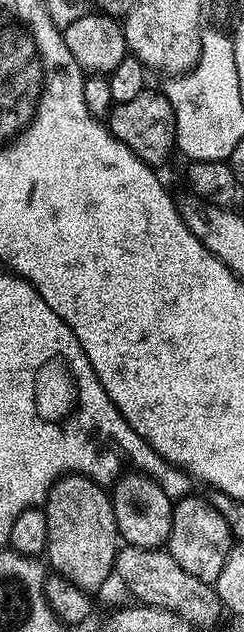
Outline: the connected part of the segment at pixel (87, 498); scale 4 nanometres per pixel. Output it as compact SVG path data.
M70 473L52 484L42 508L48 532L47 564L51 568L53 565L59 576L80 589L95 591L102 588L108 576L113 576L116 550L122 541L109 490L81 473Z

